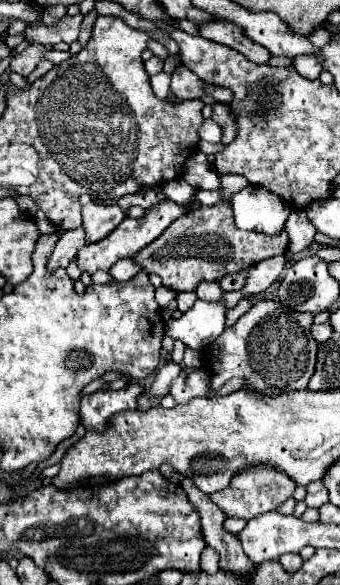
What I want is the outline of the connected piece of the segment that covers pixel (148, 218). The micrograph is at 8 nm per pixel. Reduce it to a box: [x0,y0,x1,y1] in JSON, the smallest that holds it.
[78,200,198,274]

